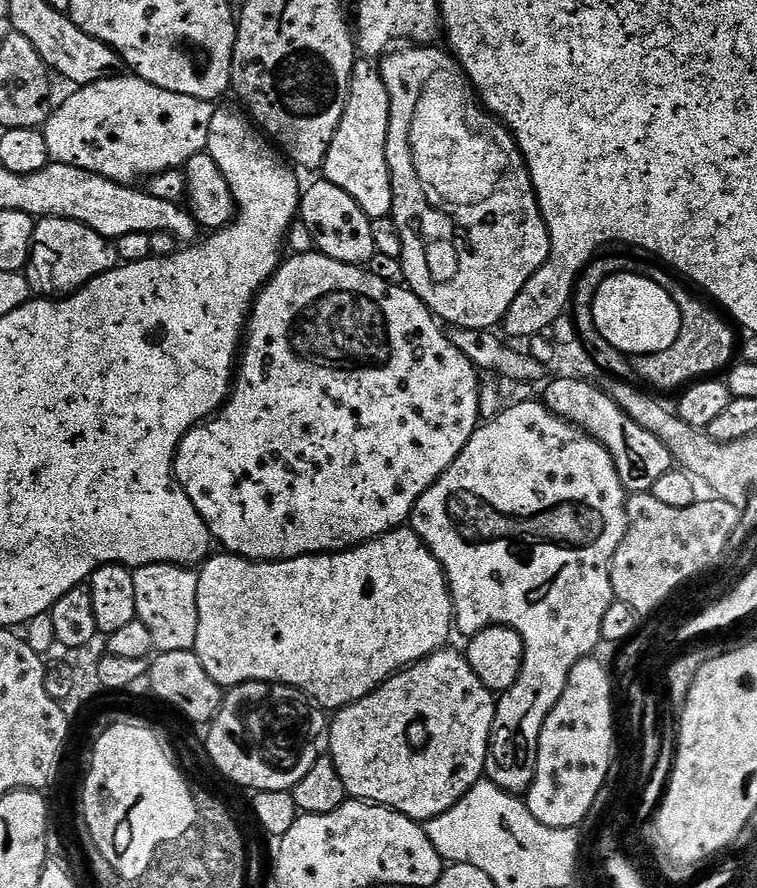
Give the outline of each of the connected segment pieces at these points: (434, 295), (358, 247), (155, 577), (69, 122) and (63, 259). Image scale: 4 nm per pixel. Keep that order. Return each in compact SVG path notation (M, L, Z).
M404 46L399 50L389 51L379 61L380 73L386 82L386 90L390 94L390 126L386 138L386 162L392 175L391 218L397 226L403 244L399 257L404 264L404 279L407 287L411 288L433 316L439 318L445 325L457 328L495 329L510 310L514 298L518 298L522 286L526 286L526 282L530 282L532 275L544 265L546 259L544 215L540 212L540 203L536 201L536 185L532 182L532 175L528 173L528 163L516 145L516 139L499 119L484 107L480 97L476 95L475 88L472 87L472 81L469 80L455 55L443 47L442 49L436 47Z
M317 180L317 184L312 184L309 188L307 185L303 189L298 213L302 224L304 220L309 234L316 239L315 247L325 256L343 264L367 265L377 253L374 234L371 233L372 221L368 219L362 206L358 206L358 202L354 202L354 198L346 194L346 190L334 186L329 180Z
M151 564L133 571L136 619L147 626L157 653L193 651L198 638L199 571L183 564Z
M113 74L105 80L77 87L73 96L53 107L43 126L48 155L57 164L73 164L87 172L96 172L120 184L132 184L139 176L151 178L160 172L180 170L194 154L205 151L210 138L210 118L217 105L211 100L199 100L186 94L162 90L135 74Z
M48 216L36 223L32 254L24 274L33 291L44 296L65 296L83 288L94 277L119 267L120 263L115 241L108 241L84 223Z

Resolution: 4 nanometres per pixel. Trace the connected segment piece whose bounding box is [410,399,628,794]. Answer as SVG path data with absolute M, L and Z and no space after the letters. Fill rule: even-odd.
M524 400L513 408L505 407L493 420L481 423L470 438L470 442L466 442L462 454L458 454L456 461L440 475L438 482L434 482L434 486L430 486L430 490L426 490L422 498L418 498L410 521L412 531L417 532L424 545L434 554L434 558L438 558L438 562L444 567L448 588L452 591L455 631L465 632L465 637L471 638L476 632L501 624L513 628L524 643L524 665L520 671L520 680L514 682L514 686L510 686L510 690L496 701L492 740L488 744L490 759L484 767L484 776L487 780L494 782L502 791L513 794L527 793L529 786L534 782L538 762L538 738L542 734L542 726L550 710L554 710L558 698L562 698L562 690L566 690L570 670L574 670L578 661L589 659L595 653L592 651L596 647L601 647L602 618L606 618L606 610L610 610L614 599L612 559L628 529L628 496L620 480L614 458L584 429L577 428L561 416L556 416L547 404L536 400Z

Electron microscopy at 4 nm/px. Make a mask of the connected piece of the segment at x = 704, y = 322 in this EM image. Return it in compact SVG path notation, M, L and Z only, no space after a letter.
M661 275L659 282L663 288L671 290L672 297L676 299L676 305L680 308L680 317L682 318L682 330L678 334L674 346L670 346L670 350L662 350L658 354L649 356L637 356L634 360L635 375L645 385L653 384L653 386L648 385L653 389L677 388L680 390L693 382L715 377L733 363L732 351L735 348L737 351L738 348L738 336L736 340L735 334L732 333L733 325L711 303L703 304L695 296L697 293L691 287L684 288L685 281L679 275L671 275Z

